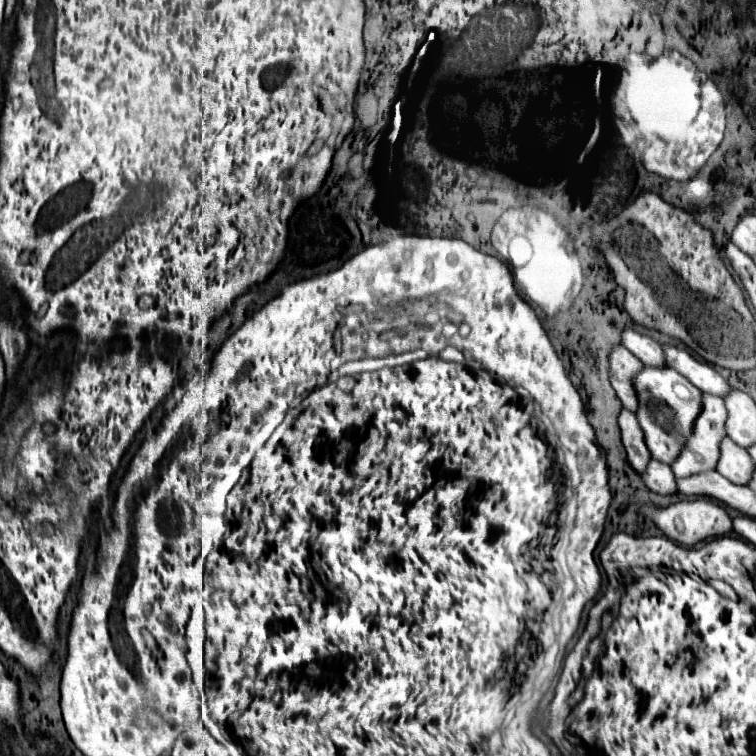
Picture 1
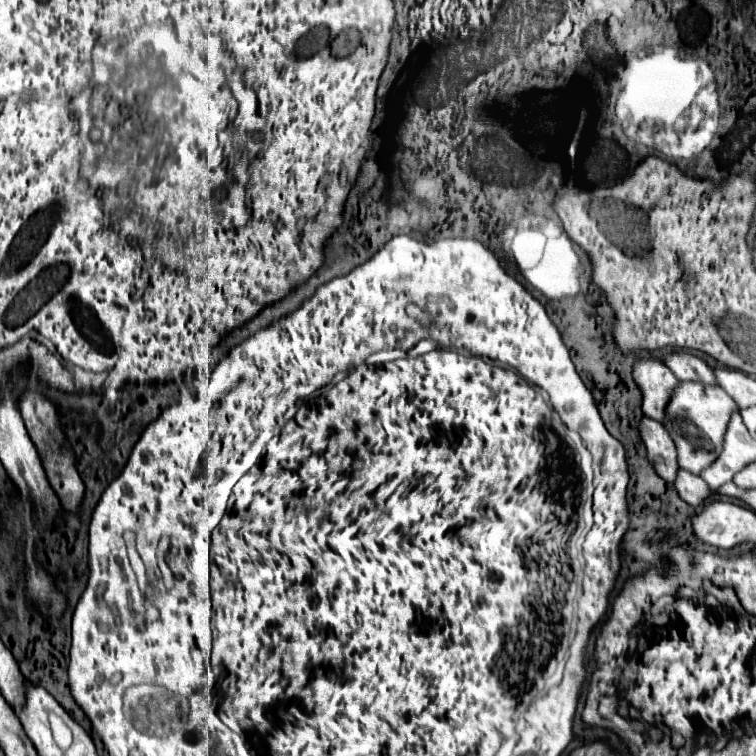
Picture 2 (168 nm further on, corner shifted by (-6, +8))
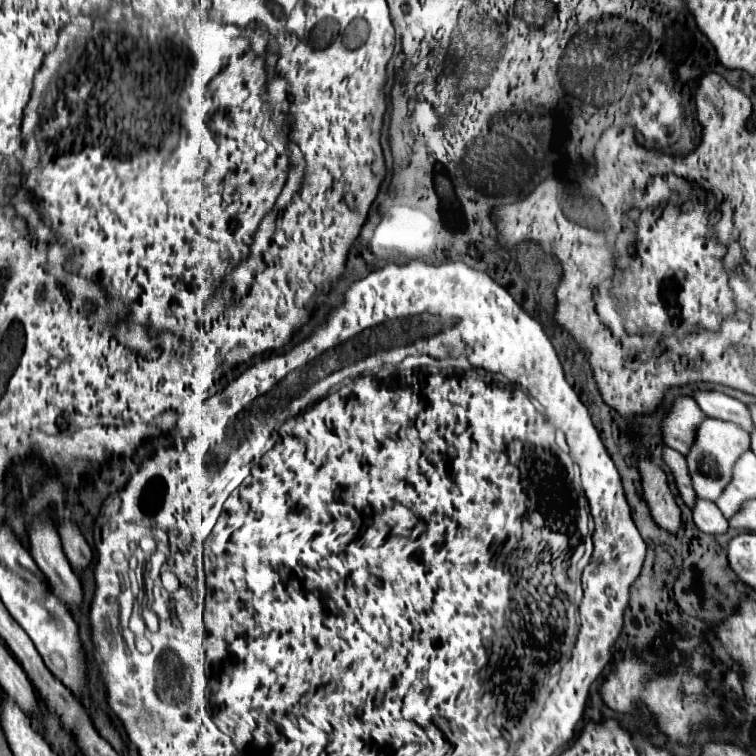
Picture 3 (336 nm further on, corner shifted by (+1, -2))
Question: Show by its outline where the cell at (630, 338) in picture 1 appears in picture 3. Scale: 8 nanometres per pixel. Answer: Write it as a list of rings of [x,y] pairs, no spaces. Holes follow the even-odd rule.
[[[694,392],[694,400],[698,402],[698,406],[706,412],[706,416],[710,418],[720,418],[724,422],[736,422],[740,428],[744,428],[748,434],[752,434],[754,424],[752,424],[752,416],[748,414],[748,408],[738,402],[732,396],[726,396],[724,392]]]

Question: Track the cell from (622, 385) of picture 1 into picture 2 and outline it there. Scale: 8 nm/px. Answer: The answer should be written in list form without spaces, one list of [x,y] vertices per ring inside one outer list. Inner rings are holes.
[[[635,356],[633,380],[643,394],[643,414],[661,422],[663,408],[679,380],[661,360],[651,356]]]

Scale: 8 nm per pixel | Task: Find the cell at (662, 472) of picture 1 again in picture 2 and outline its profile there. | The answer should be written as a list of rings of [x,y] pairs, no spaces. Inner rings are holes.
[[[679,468],[673,486],[679,492],[681,500],[685,500],[691,506],[703,504],[703,500],[709,498],[709,494],[711,494],[709,486],[699,476],[691,476],[691,472],[687,472],[683,468]]]

